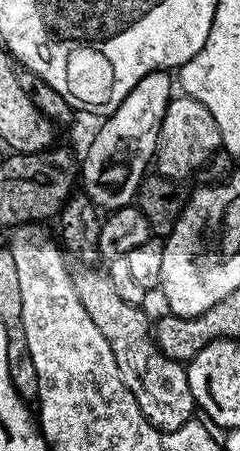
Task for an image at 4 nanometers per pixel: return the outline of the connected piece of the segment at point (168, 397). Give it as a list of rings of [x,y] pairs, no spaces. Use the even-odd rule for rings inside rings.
[[[81,268],[81,271],[76,271],[73,274],[73,287],[83,308],[87,308],[87,316],[95,320],[95,328],[99,328],[107,344],[111,344],[111,352],[115,356],[123,384],[131,396],[135,396],[135,404],[139,404],[143,416],[157,431],[183,428],[183,424],[187,424],[187,420],[195,414],[186,367],[163,356],[153,340],[151,322],[145,319],[144,309],[127,304],[120,298],[109,283],[109,275],[104,269],[93,269],[97,268]]]

